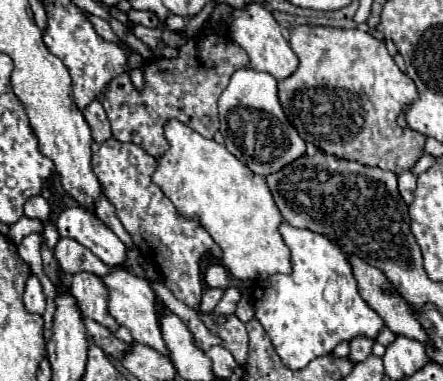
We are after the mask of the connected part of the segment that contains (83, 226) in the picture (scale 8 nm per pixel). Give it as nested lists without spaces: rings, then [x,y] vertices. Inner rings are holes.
[[[83,206],[63,210],[57,220],[57,230],[65,238],[73,238],[89,248],[97,258],[109,266],[125,262],[125,244]]]

